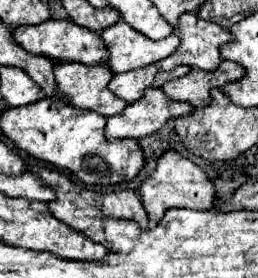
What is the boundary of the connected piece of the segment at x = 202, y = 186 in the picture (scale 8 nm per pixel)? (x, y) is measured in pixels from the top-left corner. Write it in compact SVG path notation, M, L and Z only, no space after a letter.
M168 149L158 157L154 173L146 181L142 181L140 199L142 199L142 205L148 213L148 219L152 223L158 223L162 219L164 211L170 207L212 209L214 207L212 203L216 199L216 191L214 191L214 185L208 179L208 175L198 165L194 165L190 159L182 157L178 151Z

